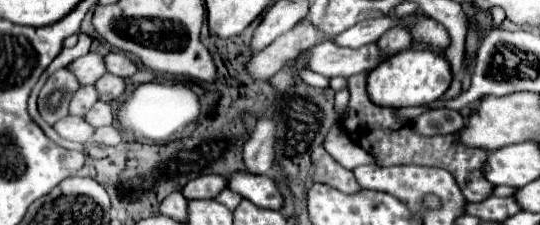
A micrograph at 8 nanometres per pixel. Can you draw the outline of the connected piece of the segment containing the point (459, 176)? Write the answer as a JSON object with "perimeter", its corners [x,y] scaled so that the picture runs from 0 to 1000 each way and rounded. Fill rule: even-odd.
{"perimeter":[[[678,324],[656,333],[644,351],[648,396],[648,467],[641,511],[633,520],[630,556],[644,591],[644,609],[678,662],[700,733],[744,733],[744,724],[767,724],[767,733],[789,733],[789,742],[819,742],[837,769],[852,840],[859,849],[859,876],[874,893],[896,893],[911,858],[911,822],[893,787],[893,733],[900,716],[896,662],[870,662],[856,644],[841,644],[841,600],[807,600],[807,609],[781,609],[770,600],[763,556],[756,582],[756,547],[741,547],[730,529],[726,493],[715,476],[693,467],[678,422]]]}

